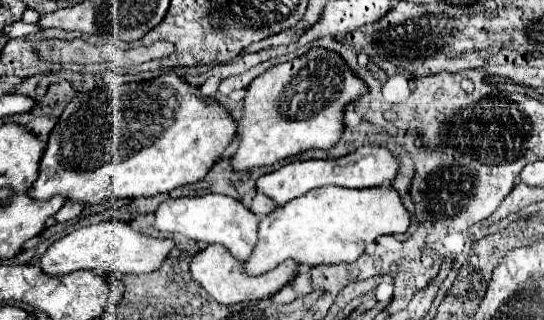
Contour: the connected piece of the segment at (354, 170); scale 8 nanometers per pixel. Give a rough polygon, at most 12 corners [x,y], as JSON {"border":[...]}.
{"border":[[386,147],[292,161],[256,181],[278,207],[324,185],[388,185]]}

